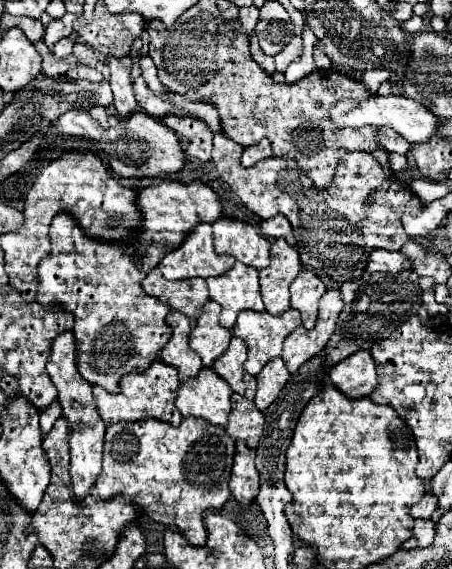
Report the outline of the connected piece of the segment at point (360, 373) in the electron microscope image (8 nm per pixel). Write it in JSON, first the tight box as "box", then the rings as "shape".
{"box":[329,351,377,397],"shape":[[[357,351],[333,365],[329,379],[335,387],[345,391],[347,397],[367,397],[377,387],[377,365],[369,351]]]}

